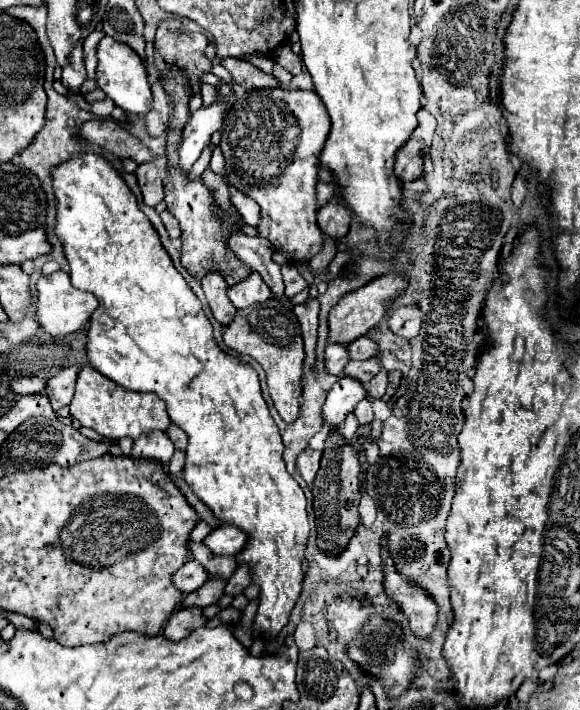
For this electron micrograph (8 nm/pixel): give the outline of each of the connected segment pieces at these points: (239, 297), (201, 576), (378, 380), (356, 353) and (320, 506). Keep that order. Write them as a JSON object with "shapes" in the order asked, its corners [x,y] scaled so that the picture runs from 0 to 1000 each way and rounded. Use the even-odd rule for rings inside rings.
{"shapes":[[[[431,383],[424,394],[393,406],[393,420],[407,434],[424,434],[445,425],[459,425],[466,417],[469,417],[466,406],[455,400],[452,389],[441,383]]],[[[338,789],[321,792],[303,808],[300,808],[300,823],[310,834],[328,837],[338,828],[345,828],[359,817],[359,808],[352,806],[348,794],[338,794]]],[[[655,521],[638,538],[634,538],[634,558],[641,561],[659,561],[669,544],[669,521]]],[[[631,473],[603,482],[603,485],[597,487],[597,493],[600,493],[603,507],[634,507],[634,504],[645,504],[645,501],[652,499],[648,482],[641,482],[641,479],[631,476]]],[[[572,606],[559,625],[555,656],[538,682],[538,696],[541,696],[538,715],[545,724],[545,746],[548,746],[545,769],[562,783],[583,783],[600,769],[603,758],[614,752],[614,744],[621,738],[617,710],[624,701],[617,670],[621,670],[621,651],[614,634],[607,628],[597,628],[586,606]]]]}

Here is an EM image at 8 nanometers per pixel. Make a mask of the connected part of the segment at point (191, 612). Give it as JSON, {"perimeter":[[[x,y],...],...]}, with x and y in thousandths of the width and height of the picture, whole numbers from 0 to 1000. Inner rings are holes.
{"perimeter":[[[331,854],[331,856],[310,856],[303,859],[286,885],[283,885],[283,896],[297,904],[307,904],[314,899],[321,899],[334,885],[345,885],[355,879],[355,868],[352,868],[352,856],[345,854]]]}

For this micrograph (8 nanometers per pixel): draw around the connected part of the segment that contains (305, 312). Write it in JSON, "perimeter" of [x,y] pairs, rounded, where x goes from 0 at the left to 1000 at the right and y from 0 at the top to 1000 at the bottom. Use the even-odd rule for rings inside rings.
{"perimeter":[[[531,420],[524,428],[514,428],[507,434],[507,442],[517,454],[517,462],[521,462],[521,476],[524,476],[524,496],[528,496],[528,515],[538,518],[541,510],[545,510],[545,465],[548,465],[548,437],[552,437],[552,428],[545,420]]]}

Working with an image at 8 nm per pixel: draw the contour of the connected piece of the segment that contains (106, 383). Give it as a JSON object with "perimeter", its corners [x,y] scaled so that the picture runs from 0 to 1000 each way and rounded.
{"perimeter":[[[145,515],[134,524],[131,552],[121,566],[121,583],[124,589],[138,594],[138,600],[159,603],[186,620],[214,617],[214,614],[224,614],[228,620],[234,620],[248,608],[286,606],[293,600],[283,563],[276,563],[269,555],[245,555],[245,552],[217,549],[197,541],[190,532],[183,532],[169,521],[162,521],[159,515]]]}

